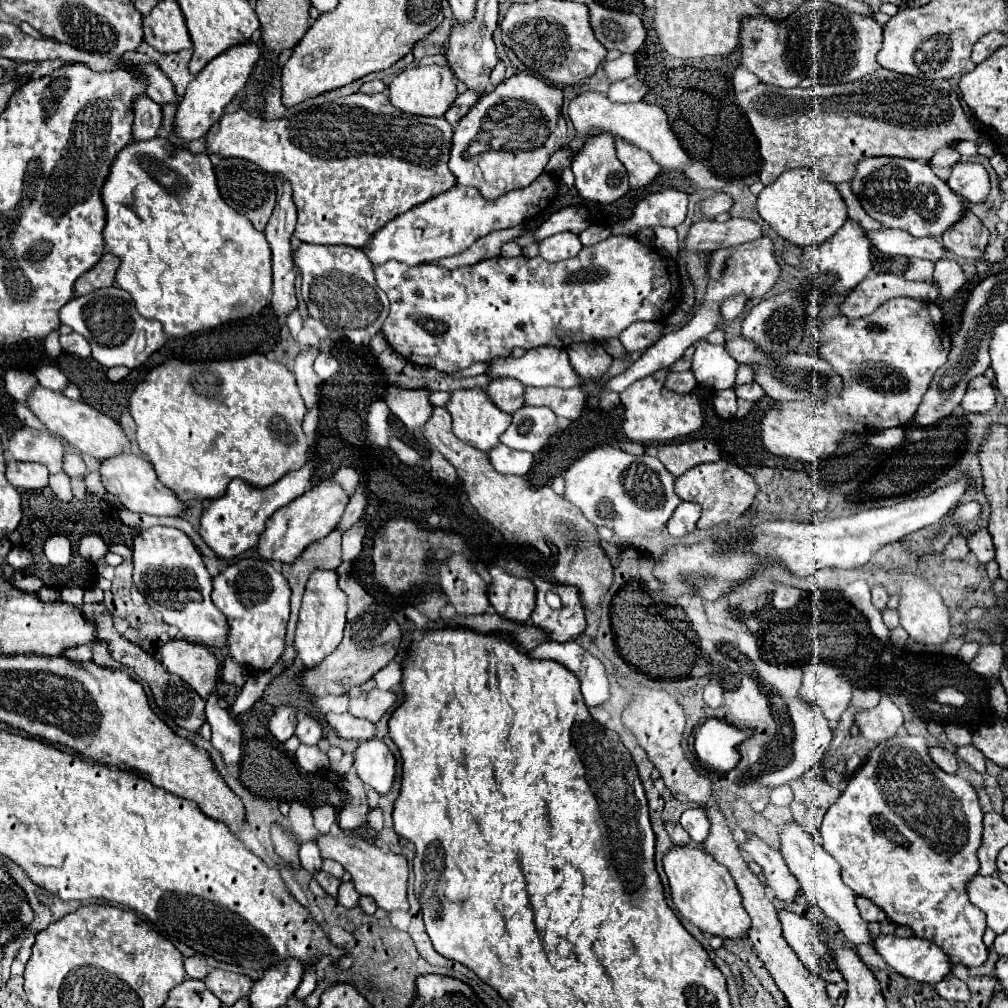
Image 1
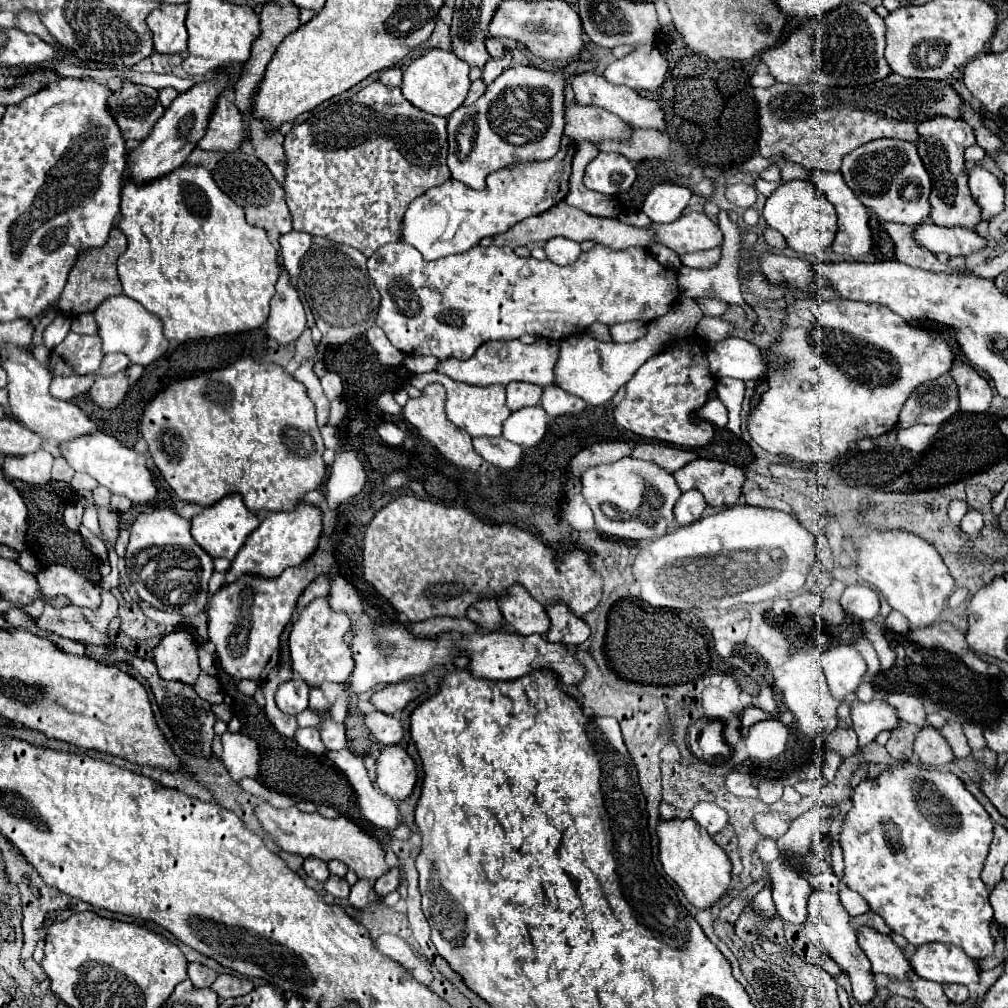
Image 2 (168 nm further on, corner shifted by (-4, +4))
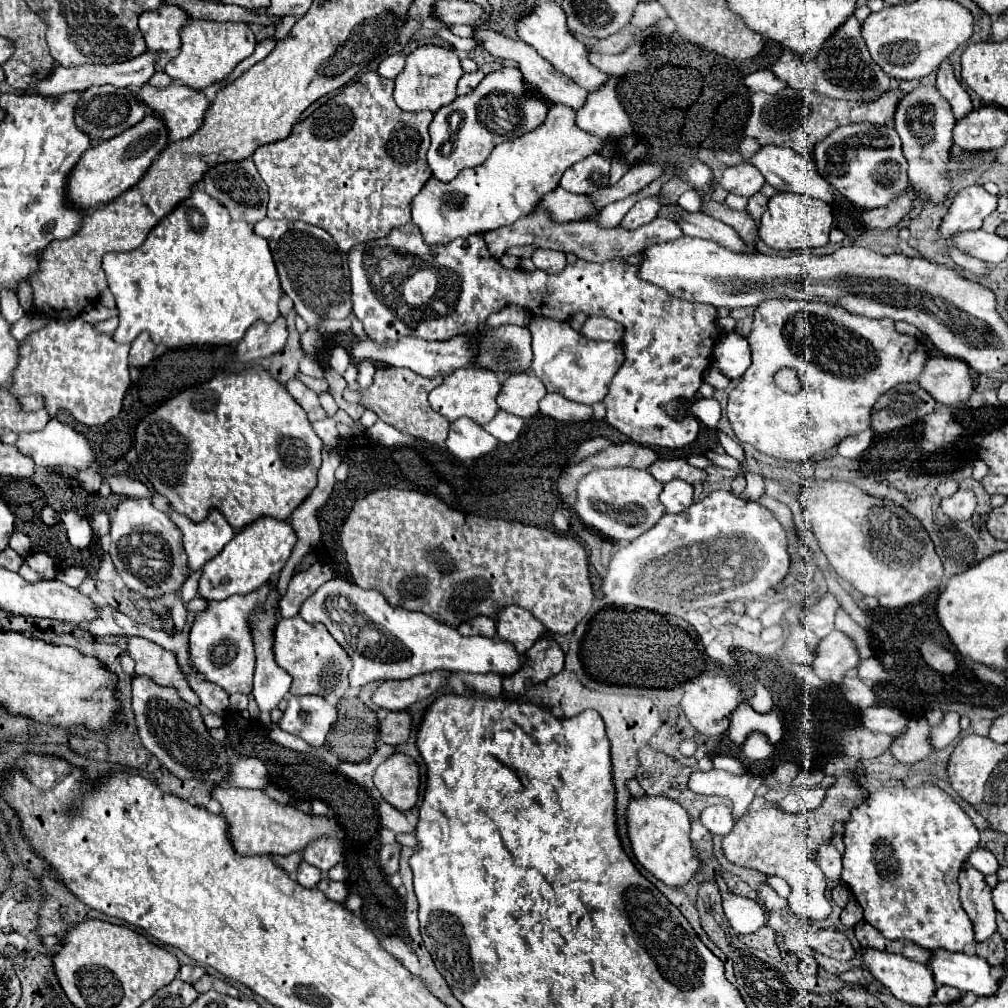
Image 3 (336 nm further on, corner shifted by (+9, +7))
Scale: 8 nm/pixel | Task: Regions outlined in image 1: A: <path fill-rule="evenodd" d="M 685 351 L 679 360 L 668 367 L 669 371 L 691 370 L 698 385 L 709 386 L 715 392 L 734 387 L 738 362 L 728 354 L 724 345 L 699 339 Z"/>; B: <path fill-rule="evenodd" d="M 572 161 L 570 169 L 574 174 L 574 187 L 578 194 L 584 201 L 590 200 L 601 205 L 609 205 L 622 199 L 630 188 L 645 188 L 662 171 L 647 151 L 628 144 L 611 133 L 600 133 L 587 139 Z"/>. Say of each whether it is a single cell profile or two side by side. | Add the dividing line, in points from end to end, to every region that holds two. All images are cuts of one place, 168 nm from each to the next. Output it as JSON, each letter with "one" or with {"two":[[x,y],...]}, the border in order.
{"A":{"two":[[692,344],[694,352],[691,357],[691,369]]},"B":{"two":[[614,137],[616,157],[627,172],[627,181],[630,187]]}}

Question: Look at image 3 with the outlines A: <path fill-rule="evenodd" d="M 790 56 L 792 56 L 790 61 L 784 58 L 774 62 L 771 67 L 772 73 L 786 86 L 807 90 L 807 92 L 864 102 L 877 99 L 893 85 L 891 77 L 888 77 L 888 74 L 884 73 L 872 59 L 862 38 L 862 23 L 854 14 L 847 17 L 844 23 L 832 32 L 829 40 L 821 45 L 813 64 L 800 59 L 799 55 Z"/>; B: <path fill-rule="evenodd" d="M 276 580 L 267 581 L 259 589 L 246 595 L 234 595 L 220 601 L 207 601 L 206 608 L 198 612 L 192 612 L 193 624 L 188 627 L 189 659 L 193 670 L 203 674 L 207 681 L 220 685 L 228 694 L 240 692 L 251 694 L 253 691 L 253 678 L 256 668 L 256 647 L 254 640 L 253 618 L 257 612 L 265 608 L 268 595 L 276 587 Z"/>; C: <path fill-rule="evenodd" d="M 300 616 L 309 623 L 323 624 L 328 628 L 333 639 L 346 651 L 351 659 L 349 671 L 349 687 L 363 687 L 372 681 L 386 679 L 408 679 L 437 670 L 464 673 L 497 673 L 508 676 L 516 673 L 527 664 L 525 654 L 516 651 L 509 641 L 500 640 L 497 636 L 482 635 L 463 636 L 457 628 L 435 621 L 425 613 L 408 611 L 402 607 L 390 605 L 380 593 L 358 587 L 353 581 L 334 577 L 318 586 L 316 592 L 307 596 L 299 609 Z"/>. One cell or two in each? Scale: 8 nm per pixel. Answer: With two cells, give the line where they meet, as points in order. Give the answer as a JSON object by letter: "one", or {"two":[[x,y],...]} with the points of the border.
{"A":"one","B":"one","C":"one"}

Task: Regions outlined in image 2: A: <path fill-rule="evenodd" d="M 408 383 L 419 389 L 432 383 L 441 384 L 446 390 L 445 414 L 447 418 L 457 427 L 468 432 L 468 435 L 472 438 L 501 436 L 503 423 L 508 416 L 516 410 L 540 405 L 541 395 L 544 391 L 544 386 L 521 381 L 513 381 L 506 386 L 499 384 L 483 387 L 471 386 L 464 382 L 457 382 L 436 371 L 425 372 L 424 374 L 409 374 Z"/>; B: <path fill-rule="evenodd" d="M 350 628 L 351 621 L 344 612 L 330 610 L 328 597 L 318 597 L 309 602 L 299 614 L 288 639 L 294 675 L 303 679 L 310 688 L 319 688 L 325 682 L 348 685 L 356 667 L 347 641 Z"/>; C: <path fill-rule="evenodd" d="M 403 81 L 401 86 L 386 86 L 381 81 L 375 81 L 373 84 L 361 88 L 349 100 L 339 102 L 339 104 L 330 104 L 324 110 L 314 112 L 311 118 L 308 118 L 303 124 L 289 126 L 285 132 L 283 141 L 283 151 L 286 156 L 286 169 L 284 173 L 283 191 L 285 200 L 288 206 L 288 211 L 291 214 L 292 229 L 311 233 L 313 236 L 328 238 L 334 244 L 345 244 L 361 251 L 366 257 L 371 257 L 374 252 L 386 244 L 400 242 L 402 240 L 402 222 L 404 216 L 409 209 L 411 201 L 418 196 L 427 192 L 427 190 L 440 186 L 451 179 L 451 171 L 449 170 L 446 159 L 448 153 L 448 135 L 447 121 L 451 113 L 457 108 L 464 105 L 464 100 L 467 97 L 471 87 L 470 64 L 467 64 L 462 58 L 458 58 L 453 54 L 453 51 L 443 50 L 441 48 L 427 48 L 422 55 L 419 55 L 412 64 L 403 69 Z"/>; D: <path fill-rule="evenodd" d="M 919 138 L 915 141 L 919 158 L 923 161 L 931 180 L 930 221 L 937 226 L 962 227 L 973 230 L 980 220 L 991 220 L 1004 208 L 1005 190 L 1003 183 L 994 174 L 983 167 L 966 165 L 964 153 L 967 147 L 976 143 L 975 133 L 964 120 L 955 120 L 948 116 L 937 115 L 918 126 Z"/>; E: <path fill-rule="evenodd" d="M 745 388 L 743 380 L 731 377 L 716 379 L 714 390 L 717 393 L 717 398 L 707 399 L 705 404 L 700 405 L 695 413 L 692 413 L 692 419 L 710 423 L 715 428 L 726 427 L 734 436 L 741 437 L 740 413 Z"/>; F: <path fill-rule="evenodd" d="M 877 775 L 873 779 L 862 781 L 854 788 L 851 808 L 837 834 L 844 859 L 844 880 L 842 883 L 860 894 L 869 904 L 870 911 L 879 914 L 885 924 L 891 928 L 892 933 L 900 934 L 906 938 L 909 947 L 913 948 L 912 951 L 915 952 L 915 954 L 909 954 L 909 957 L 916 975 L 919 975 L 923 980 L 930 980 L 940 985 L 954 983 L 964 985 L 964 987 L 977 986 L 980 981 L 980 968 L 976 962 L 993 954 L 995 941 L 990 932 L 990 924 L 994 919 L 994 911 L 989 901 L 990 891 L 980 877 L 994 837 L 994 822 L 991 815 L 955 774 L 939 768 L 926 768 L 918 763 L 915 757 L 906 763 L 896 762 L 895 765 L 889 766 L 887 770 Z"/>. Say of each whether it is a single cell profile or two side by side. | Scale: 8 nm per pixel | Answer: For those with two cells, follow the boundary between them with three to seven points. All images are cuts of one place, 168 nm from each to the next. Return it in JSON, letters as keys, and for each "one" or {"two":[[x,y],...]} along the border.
{"A":{"two":[[506,386],[505,405],[511,412]]},"B":"one","C":{"two":[[400,87],[402,95],[415,107],[434,115],[447,117]]},"D":{"two":[[969,166],[967,168],[967,185],[971,197],[979,209],[980,219]]},"E":{"two":[[717,398],[725,405],[727,411],[726,426]]},"F":{"two":[[913,948],[930,942],[953,943],[958,945],[976,961]]}}

